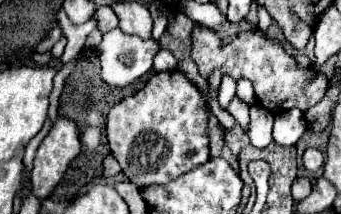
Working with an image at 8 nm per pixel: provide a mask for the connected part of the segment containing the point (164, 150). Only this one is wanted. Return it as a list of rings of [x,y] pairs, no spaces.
[[[178,70],[174,72],[158,72],[154,74],[148,84],[136,92],[120,100],[116,106],[110,108],[106,118],[106,136],[114,158],[118,160],[122,172],[134,182],[138,188],[150,184],[164,184],[172,178],[208,162],[208,134],[206,134],[208,116],[202,106],[202,96],[194,84],[190,84]]]

